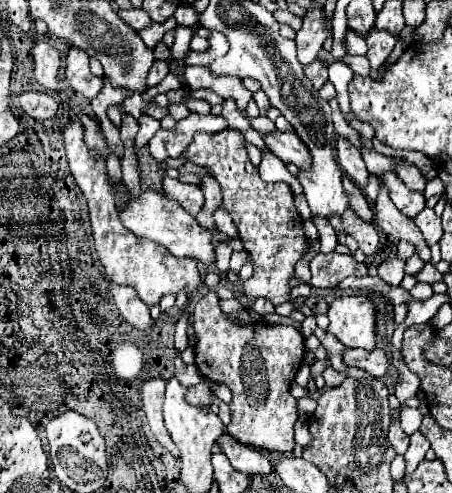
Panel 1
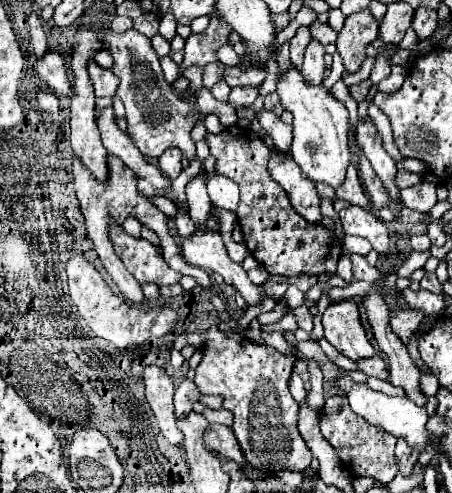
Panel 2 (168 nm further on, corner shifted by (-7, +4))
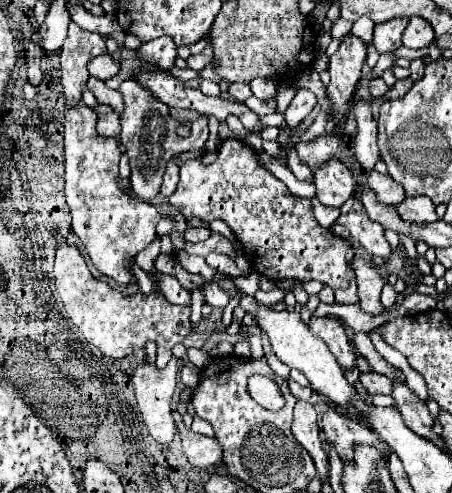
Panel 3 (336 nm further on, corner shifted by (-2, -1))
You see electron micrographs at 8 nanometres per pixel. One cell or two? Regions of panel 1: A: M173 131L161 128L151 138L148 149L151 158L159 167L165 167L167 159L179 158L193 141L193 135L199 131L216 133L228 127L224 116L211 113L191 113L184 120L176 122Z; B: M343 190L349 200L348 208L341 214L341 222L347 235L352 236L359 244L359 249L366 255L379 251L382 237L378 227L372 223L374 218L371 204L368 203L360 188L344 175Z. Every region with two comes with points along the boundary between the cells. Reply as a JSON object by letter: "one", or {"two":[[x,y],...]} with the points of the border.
{"A":"one","B":{"two":[[348,207],[365,221],[371,223]]}}

